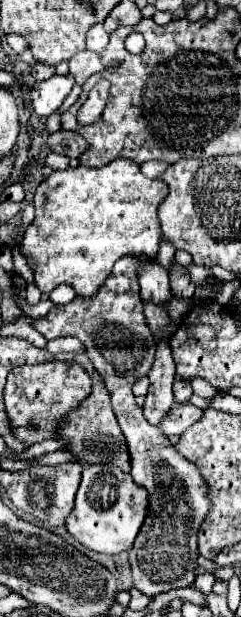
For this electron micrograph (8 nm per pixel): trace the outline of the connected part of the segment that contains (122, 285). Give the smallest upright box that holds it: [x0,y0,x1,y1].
[32,255,210,597]

